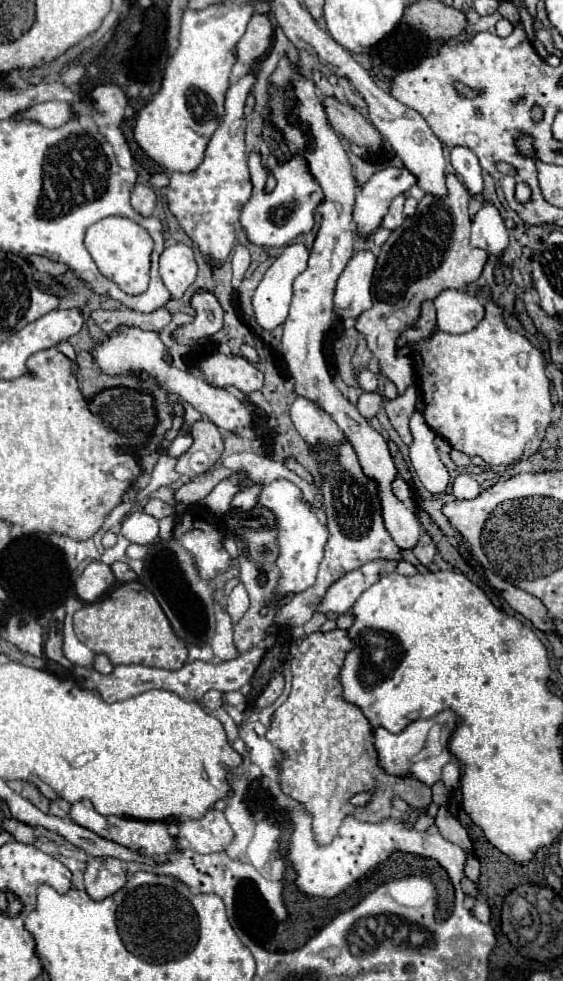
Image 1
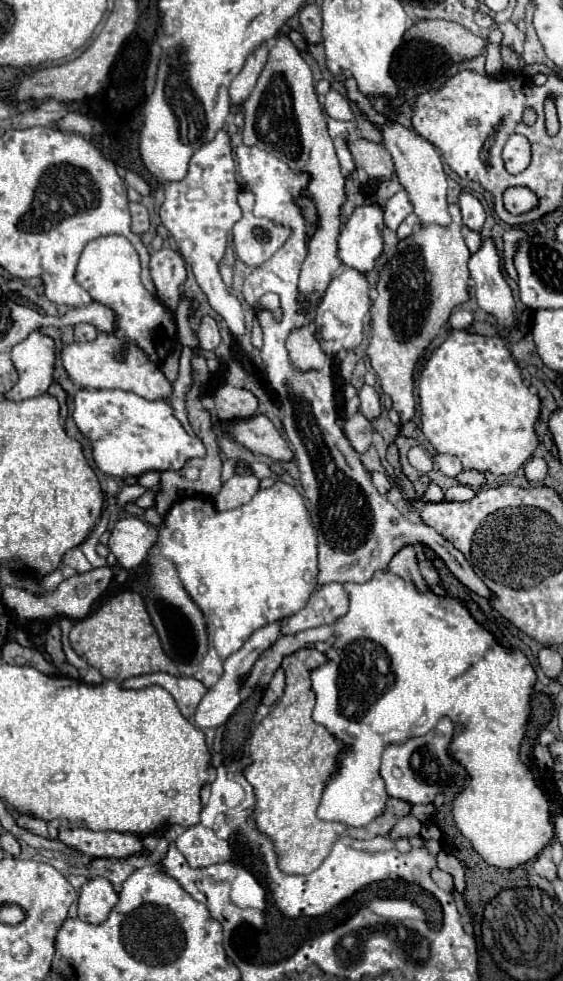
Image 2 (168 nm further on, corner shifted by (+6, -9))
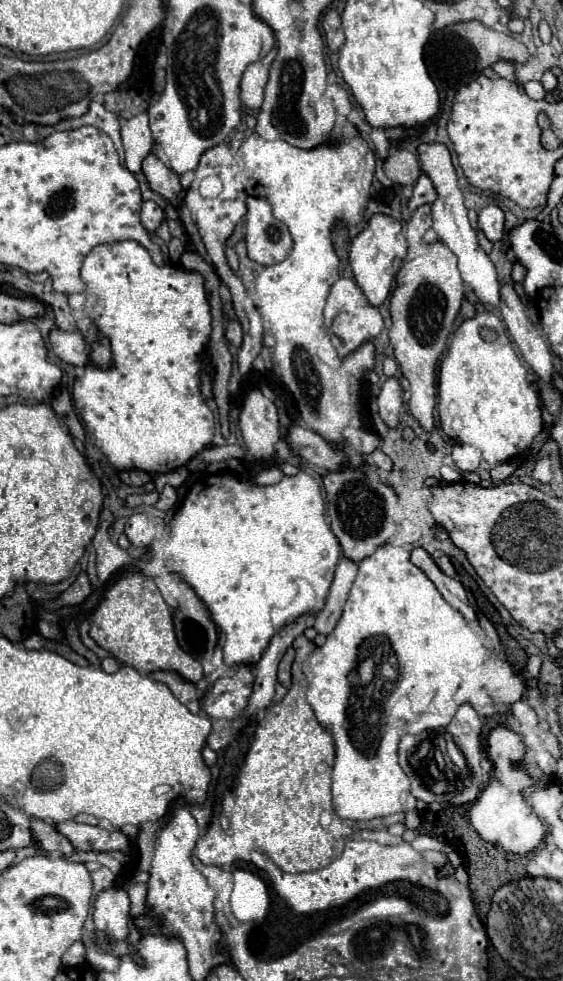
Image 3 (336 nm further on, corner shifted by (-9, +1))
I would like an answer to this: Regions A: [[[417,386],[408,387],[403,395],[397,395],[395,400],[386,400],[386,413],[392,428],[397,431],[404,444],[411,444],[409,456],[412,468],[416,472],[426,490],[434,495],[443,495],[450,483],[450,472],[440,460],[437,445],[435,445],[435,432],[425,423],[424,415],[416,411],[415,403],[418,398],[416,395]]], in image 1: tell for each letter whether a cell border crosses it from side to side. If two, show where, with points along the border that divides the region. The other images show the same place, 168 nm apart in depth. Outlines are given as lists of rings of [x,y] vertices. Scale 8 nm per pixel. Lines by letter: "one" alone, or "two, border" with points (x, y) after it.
A: two, border (416, 411), (408, 418), (408, 429), (412, 437), (412, 443)

